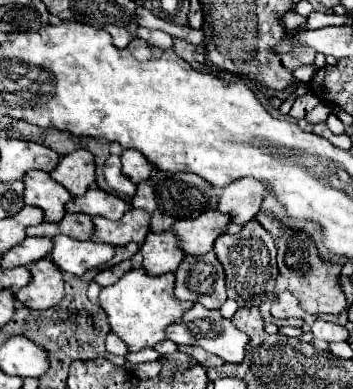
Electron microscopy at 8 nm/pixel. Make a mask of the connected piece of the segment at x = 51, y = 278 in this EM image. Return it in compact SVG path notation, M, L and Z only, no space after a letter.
M40 259L30 265L32 281L16 293L16 299L30 309L50 309L62 301L64 279L62 271L50 261Z

